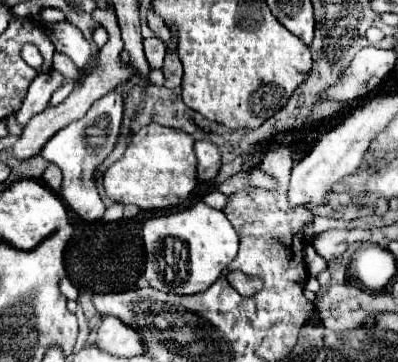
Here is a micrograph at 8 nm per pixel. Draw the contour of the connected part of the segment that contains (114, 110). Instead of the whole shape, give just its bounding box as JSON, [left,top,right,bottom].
[42,89,122,221]

